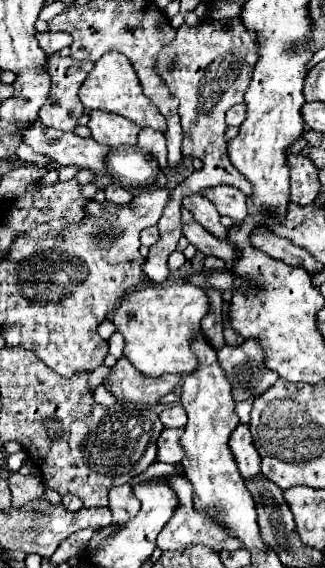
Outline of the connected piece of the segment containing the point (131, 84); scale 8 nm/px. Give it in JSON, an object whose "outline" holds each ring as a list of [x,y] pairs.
{"outline":[[[116,51],[106,53],[104,57],[100,57],[94,63],[94,69],[90,71],[86,81],[82,83],[78,97],[80,97],[82,105],[86,109],[90,109],[90,111],[94,111],[94,109],[104,111],[102,107],[112,107],[112,113],[124,115],[130,121],[134,121],[136,125],[140,125],[140,127],[152,127],[152,129],[162,131],[162,133],[166,131],[166,119],[160,115],[158,107],[142,93],[142,87],[138,83],[138,77],[136,77],[134,69],[130,67],[128,57],[124,57],[124,55],[116,53]]]}

